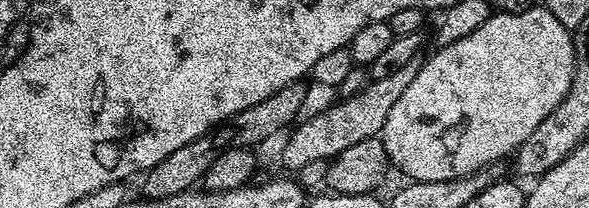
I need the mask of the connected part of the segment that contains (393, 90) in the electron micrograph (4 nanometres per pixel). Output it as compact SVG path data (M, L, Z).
M419 59L406 62L406 66L390 74L390 78L382 78L369 83L363 92L343 97L339 102L333 103L331 108L318 113L317 116L301 119L287 133L288 141L285 142L284 149L280 152L281 162L292 171L289 173L299 174L302 166L306 166L309 162L329 161L333 156L342 154L342 150L346 150L349 146L354 146L358 142L366 142L366 138L371 136L380 136L383 133L386 118L390 118L390 110L394 110L394 102L398 102L398 98L402 98L402 93L406 91L406 86L414 82L420 65Z

